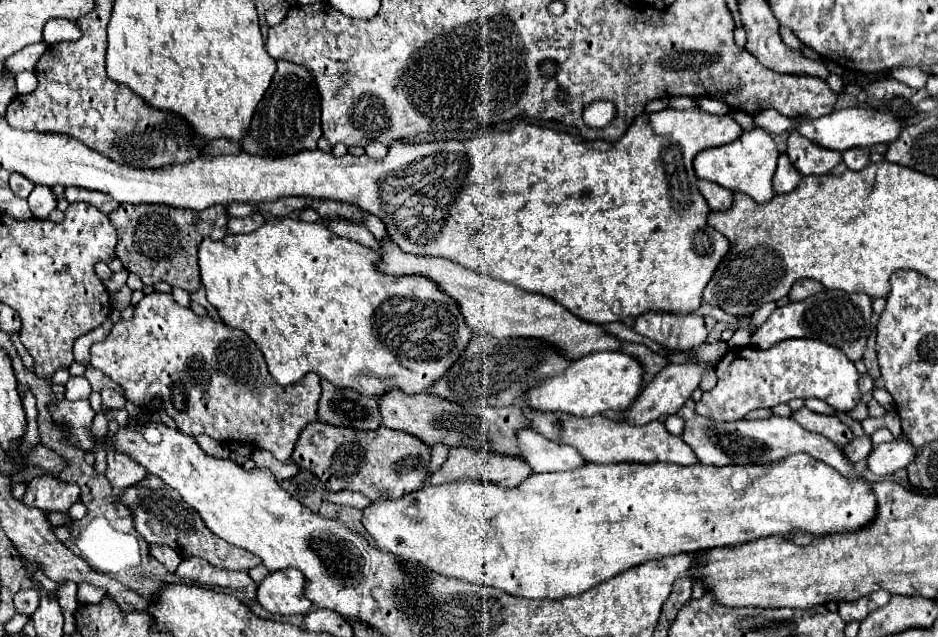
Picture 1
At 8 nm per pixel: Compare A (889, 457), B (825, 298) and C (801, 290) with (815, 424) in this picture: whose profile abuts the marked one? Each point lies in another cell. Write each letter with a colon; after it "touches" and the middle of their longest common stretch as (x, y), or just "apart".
A: apart
B: apart
C: apart

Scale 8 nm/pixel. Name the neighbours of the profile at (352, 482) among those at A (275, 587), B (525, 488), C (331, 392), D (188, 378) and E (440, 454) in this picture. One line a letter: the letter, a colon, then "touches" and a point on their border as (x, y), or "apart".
A: apart
B: touches (399, 496)
C: touches (347, 427)
D: touches (299, 435)
E: touches (430, 462)

